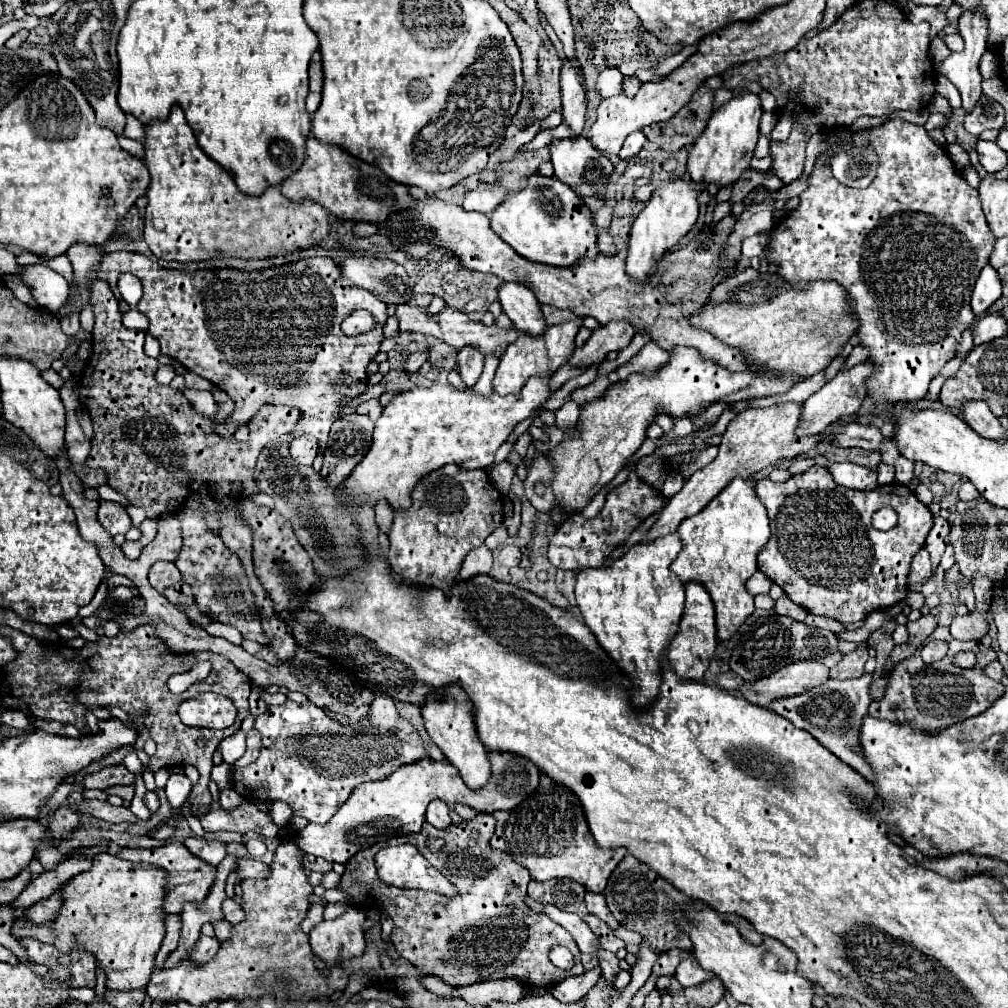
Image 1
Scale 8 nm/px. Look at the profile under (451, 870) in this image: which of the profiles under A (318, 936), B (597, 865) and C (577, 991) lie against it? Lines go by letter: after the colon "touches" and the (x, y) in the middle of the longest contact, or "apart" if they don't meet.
A: touches (357, 907)
B: touches (507, 852)
C: touches (571, 976)

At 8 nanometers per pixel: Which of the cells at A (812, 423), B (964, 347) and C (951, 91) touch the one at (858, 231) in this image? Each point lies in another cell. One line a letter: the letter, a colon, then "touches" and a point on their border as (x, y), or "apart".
A: touches (867, 376)
B: touches (960, 339)
C: apart

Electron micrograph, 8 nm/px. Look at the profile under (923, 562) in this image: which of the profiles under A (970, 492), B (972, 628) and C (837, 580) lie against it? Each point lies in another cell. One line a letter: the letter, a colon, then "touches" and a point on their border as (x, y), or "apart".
A: apart
B: apart
C: touches (912, 560)

